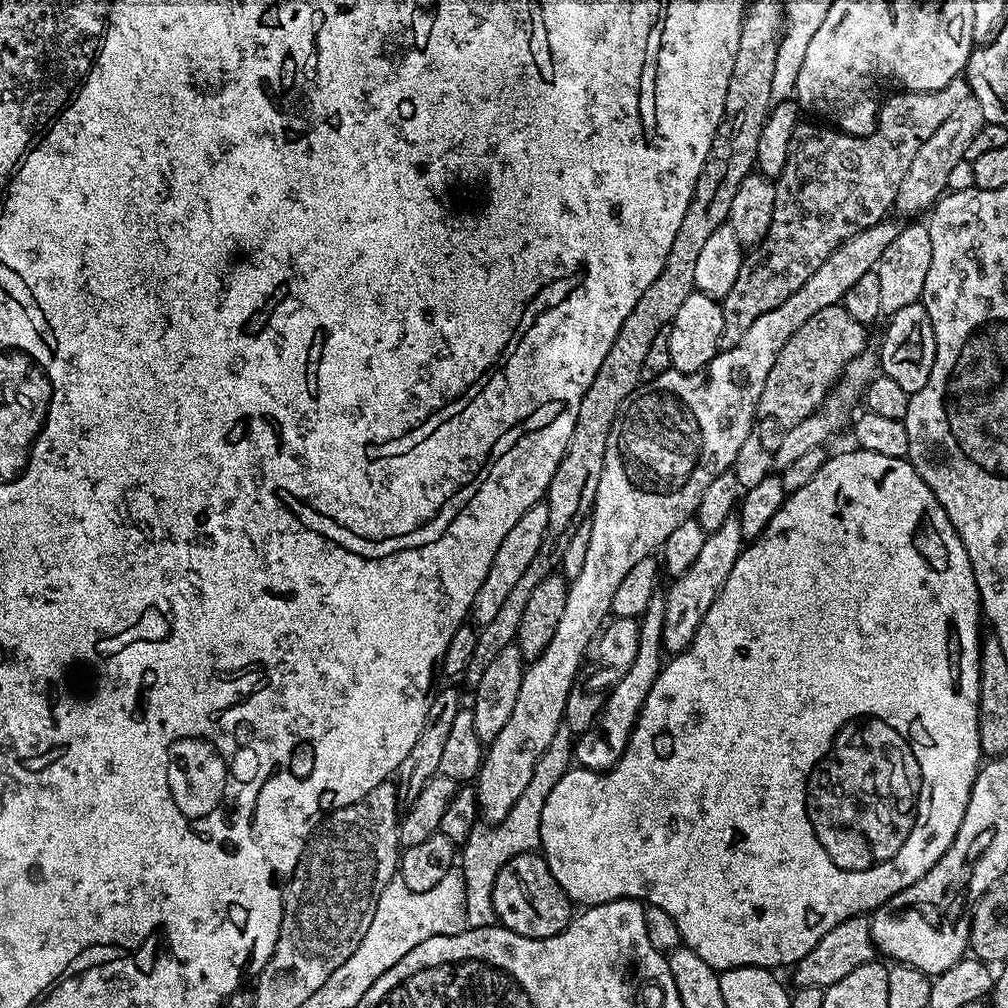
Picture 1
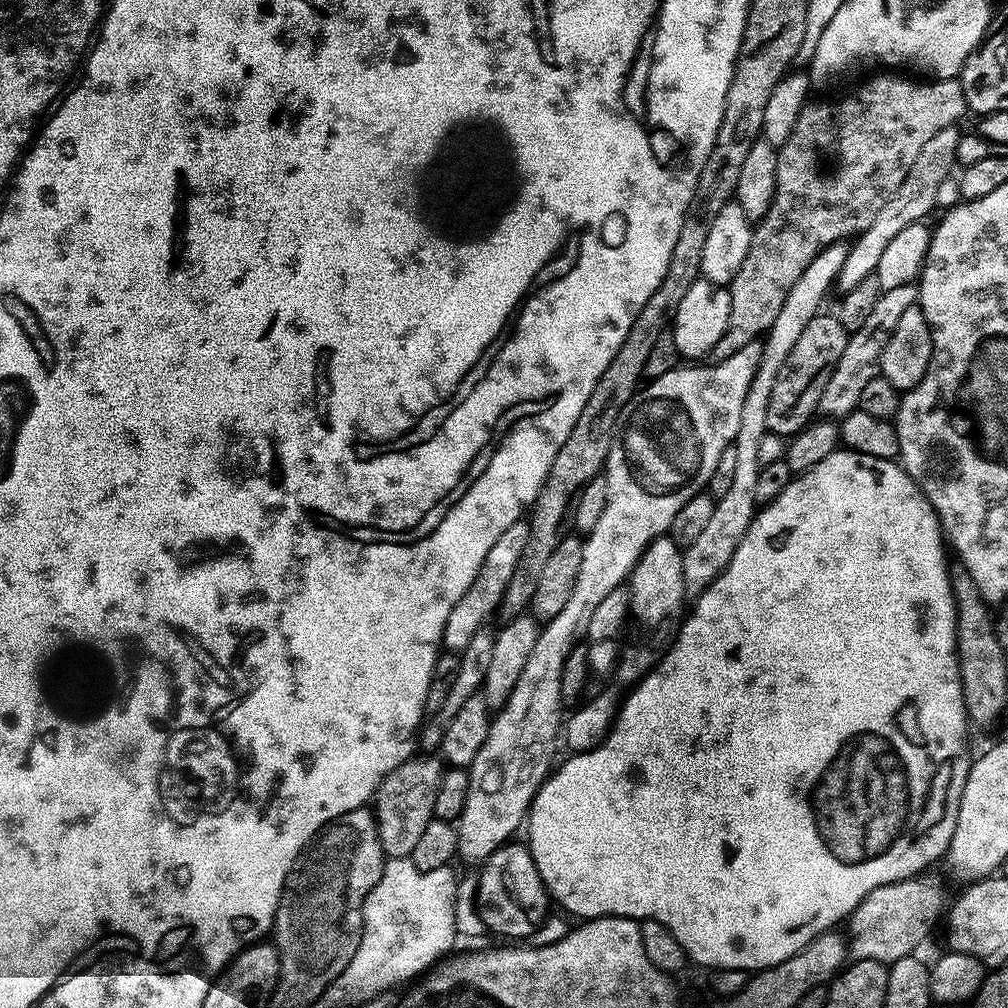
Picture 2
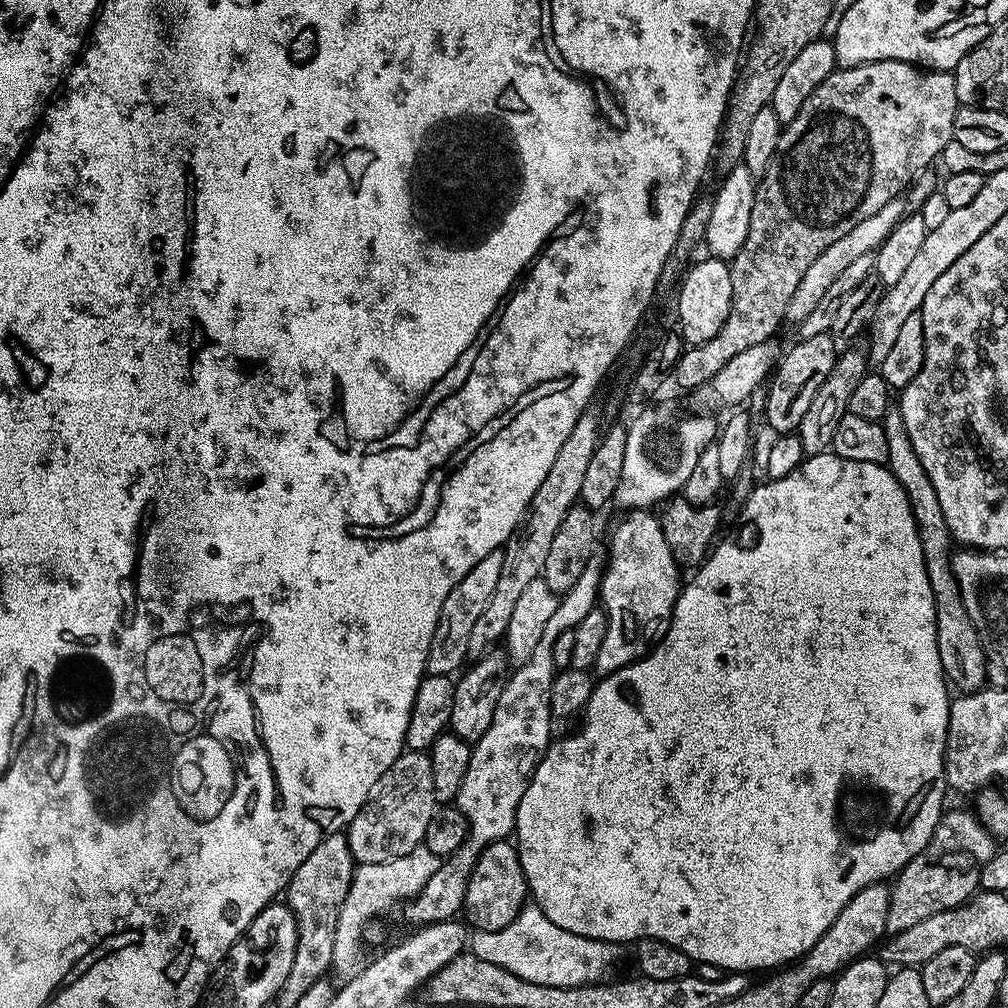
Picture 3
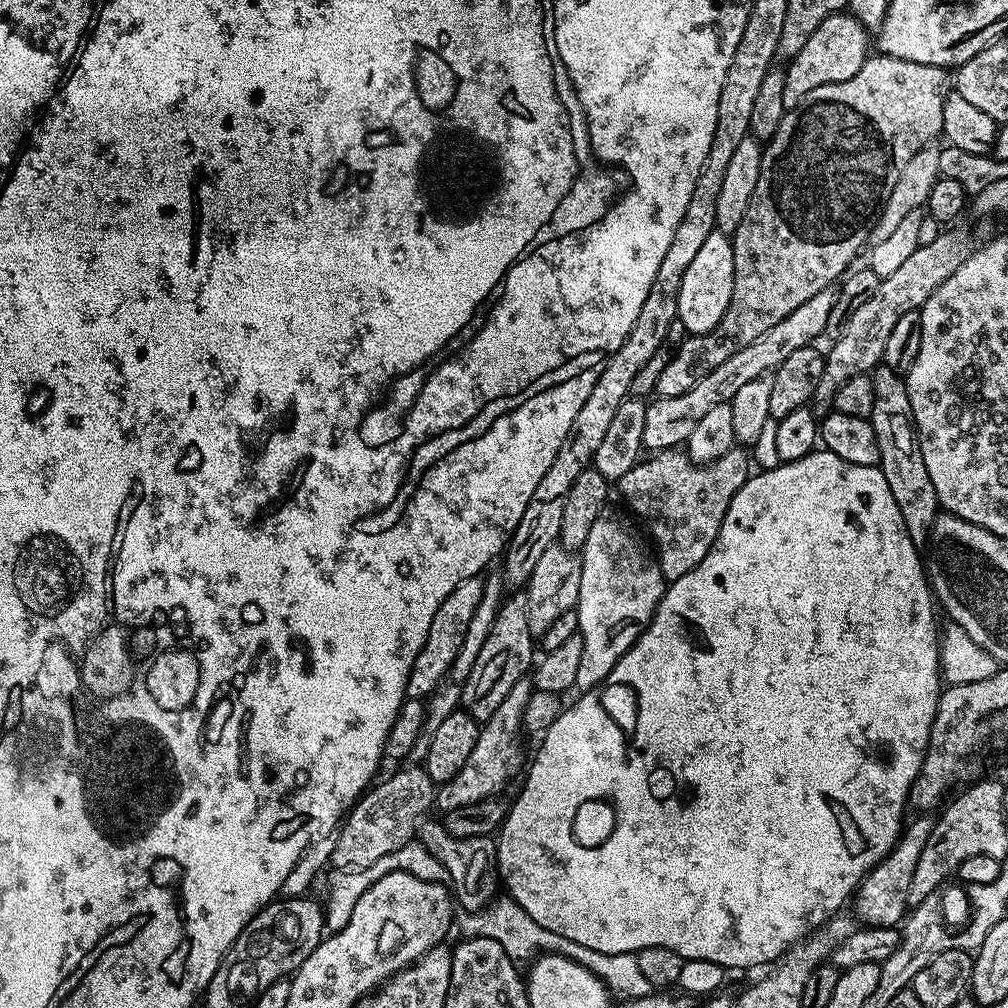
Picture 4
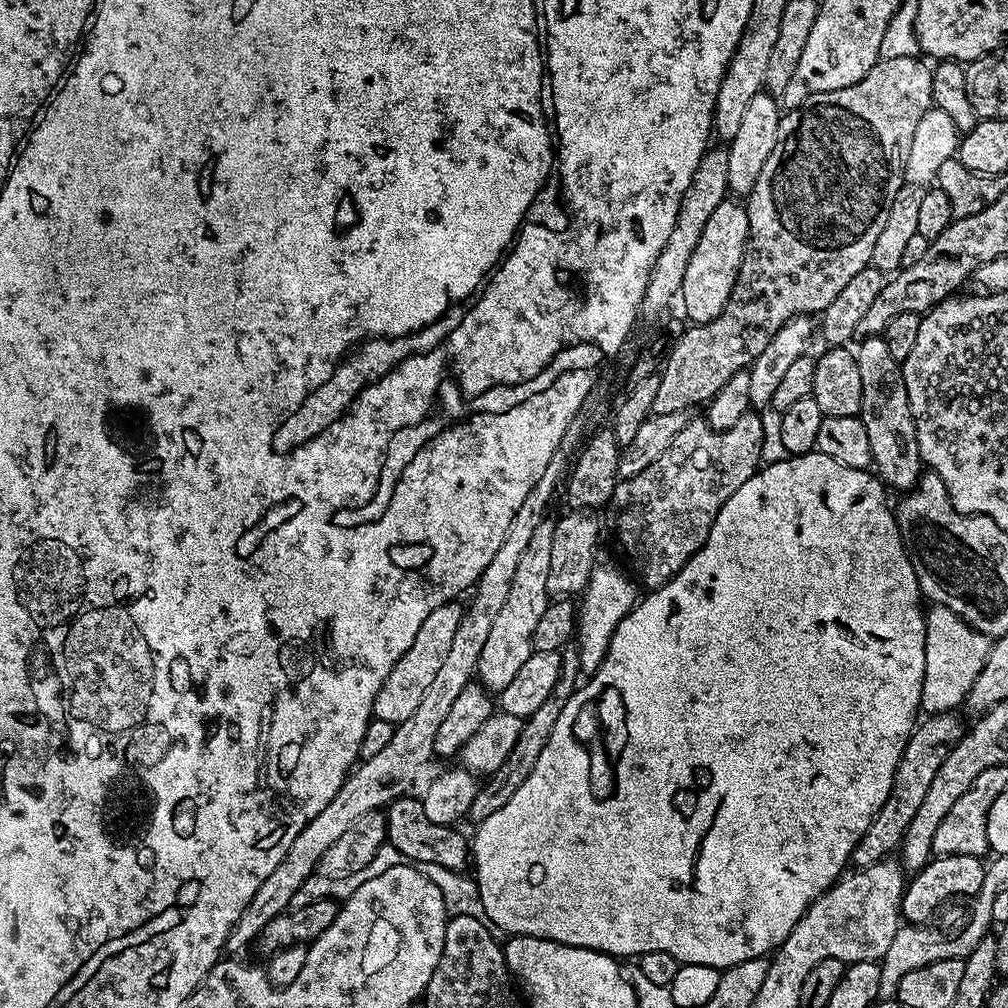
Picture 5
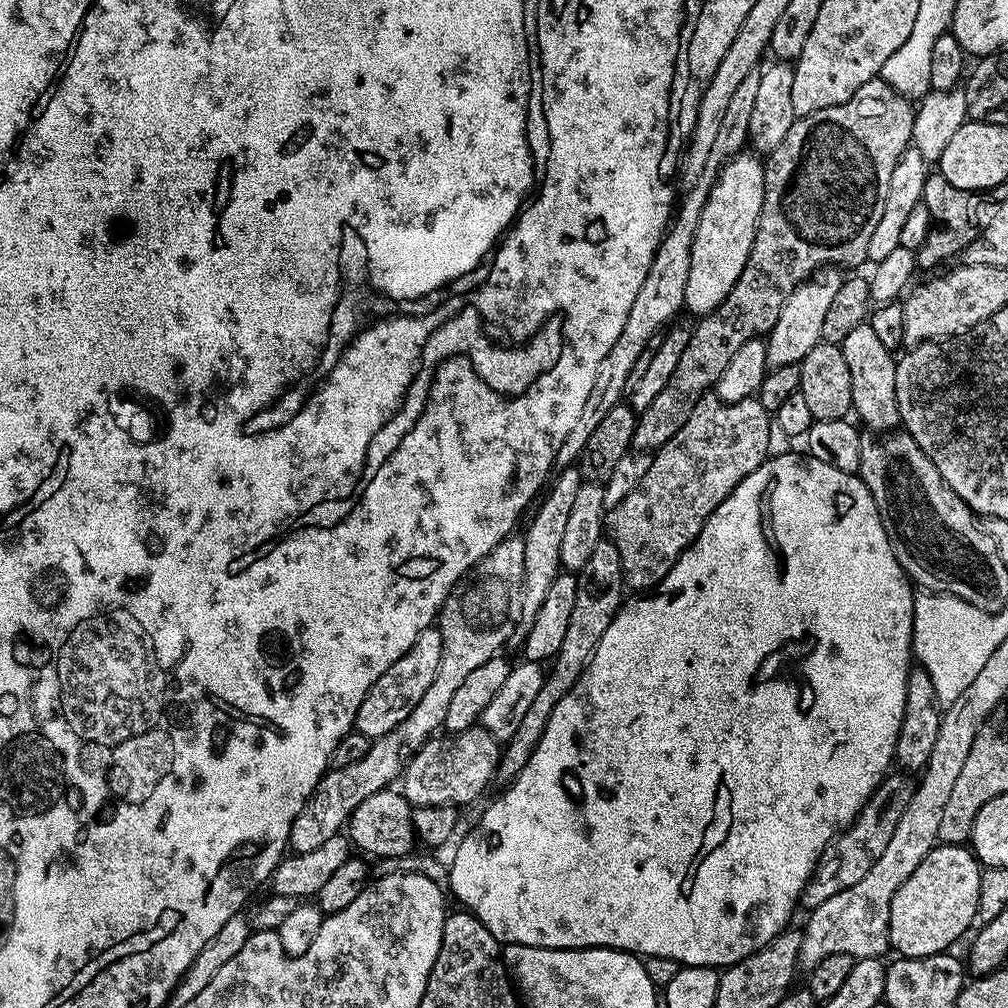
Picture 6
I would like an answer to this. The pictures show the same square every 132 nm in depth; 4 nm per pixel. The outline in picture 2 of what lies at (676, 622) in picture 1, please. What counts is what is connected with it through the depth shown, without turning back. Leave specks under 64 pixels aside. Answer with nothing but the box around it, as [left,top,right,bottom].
[682,242,848,598]

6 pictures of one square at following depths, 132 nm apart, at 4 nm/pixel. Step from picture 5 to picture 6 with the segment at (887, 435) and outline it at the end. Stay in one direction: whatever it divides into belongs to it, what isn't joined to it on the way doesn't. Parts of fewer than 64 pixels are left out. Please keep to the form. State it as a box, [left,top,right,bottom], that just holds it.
[839,322,901,434]

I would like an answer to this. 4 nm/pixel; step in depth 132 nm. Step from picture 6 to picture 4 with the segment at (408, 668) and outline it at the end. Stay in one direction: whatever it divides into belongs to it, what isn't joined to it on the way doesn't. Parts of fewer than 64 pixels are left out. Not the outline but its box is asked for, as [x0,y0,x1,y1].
[407,576,484,698]

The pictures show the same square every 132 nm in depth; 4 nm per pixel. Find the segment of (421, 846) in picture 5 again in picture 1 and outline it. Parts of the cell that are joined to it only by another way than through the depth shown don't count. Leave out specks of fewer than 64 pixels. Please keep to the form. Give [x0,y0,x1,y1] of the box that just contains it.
[494,850,574,940]

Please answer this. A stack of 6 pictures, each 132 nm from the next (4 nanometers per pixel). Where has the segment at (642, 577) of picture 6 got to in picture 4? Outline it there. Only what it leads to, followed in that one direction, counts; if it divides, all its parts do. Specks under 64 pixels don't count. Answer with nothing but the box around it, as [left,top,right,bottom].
[616,446,748,582]

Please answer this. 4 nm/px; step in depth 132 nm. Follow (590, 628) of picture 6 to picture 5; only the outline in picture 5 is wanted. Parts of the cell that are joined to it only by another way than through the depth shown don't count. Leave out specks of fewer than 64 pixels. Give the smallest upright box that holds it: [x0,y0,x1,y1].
[466,646,581,821]

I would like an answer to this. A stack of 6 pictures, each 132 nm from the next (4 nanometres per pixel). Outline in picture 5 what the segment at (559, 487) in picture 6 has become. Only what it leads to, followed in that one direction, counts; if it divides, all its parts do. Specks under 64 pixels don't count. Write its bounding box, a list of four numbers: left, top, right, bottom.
[476,518,555,694]

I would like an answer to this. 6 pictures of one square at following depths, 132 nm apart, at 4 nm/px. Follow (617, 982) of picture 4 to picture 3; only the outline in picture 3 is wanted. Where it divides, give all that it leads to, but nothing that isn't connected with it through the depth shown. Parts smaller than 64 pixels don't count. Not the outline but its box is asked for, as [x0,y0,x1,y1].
[474,902,622,988]

